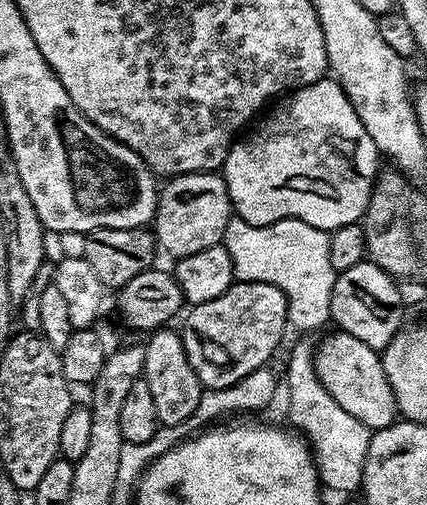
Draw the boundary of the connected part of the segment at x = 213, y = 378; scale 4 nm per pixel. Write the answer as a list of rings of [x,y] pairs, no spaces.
[[[235,281],[215,301],[192,304],[188,311],[179,334],[202,388],[235,385],[240,378],[266,366],[289,323],[289,299],[280,288],[263,281]]]

